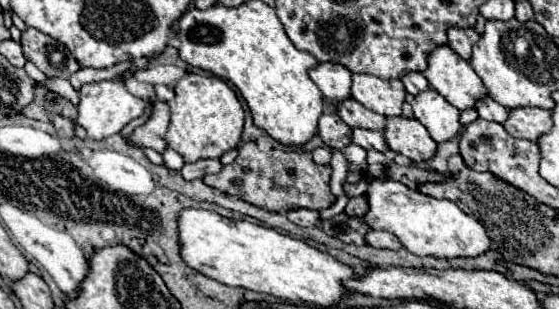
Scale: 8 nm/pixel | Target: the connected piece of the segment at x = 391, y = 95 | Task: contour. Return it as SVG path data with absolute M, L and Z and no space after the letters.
M353 75L351 97L367 109L385 117L399 117L405 103L405 85L399 79L379 79L373 75Z

